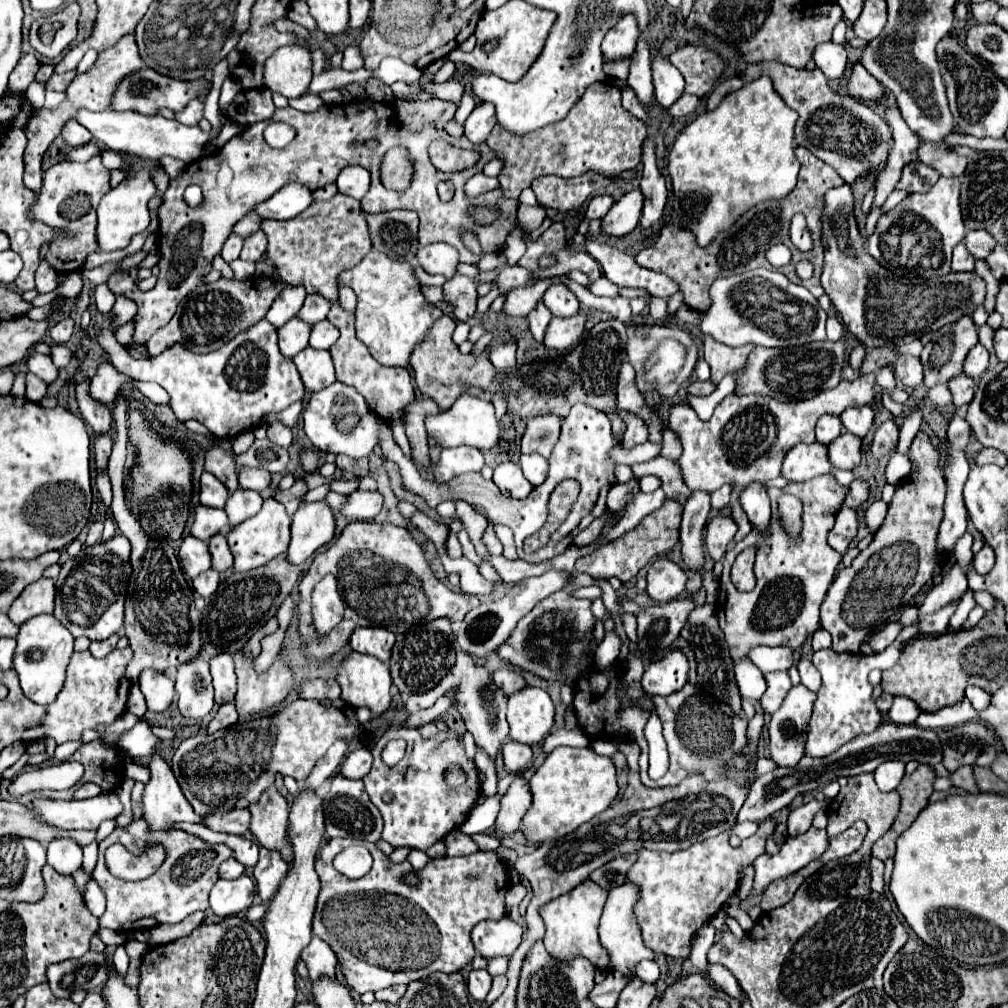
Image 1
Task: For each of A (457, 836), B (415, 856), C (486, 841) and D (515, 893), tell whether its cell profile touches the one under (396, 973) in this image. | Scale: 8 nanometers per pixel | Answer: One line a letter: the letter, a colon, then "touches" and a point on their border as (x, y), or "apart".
A: touches (461, 855)
B: touches (425, 865)
C: touches (488, 849)
D: touches (505, 899)

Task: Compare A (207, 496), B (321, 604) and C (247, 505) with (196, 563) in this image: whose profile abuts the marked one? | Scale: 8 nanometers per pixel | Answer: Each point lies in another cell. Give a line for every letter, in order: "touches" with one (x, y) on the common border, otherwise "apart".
A: apart
B: apart
C: apart

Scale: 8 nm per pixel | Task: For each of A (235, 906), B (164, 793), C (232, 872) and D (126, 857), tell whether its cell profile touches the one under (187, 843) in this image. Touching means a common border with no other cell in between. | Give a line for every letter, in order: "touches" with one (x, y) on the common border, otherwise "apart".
A: touches (209, 893)
B: touches (153, 827)
C: touches (221, 863)
D: touches (134, 852)

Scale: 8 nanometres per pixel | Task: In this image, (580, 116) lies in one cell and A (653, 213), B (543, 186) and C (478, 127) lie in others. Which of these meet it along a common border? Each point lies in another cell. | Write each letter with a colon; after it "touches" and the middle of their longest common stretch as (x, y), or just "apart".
A: touches (641, 148)
B: touches (572, 177)
C: touches (490, 132)

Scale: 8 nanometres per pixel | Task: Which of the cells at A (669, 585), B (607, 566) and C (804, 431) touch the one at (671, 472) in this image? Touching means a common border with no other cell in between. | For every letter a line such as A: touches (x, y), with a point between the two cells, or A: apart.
A: apart
B: touches (675, 500)
C: touches (683, 477)

